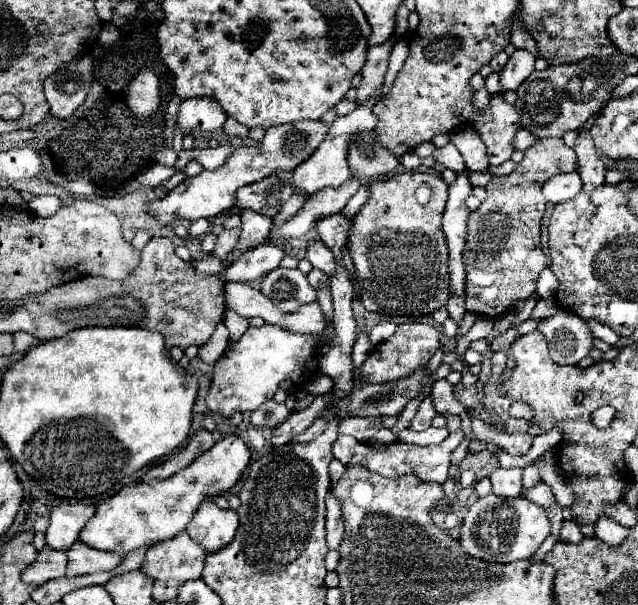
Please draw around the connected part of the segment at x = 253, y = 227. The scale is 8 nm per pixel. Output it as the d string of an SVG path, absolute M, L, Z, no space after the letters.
M242 210L240 212L240 218L242 218L242 234L240 234L240 240L238 240L238 254L242 250L248 250L252 248L254 244L260 244L266 240L268 232L270 232L270 226L272 226L272 218L270 216L262 216L258 214L256 210Z

